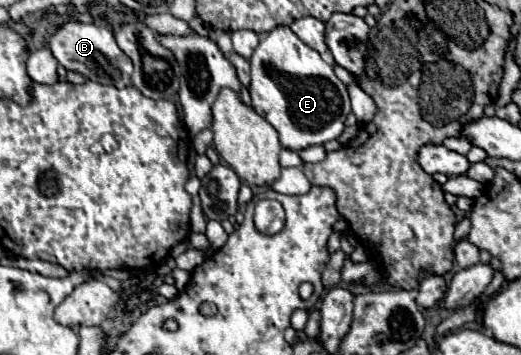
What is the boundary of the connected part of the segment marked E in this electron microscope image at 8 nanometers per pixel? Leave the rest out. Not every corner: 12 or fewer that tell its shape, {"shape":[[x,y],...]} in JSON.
{"shape":[[287,27],[253,51],[255,111],[297,153],[351,113],[333,67]]}

